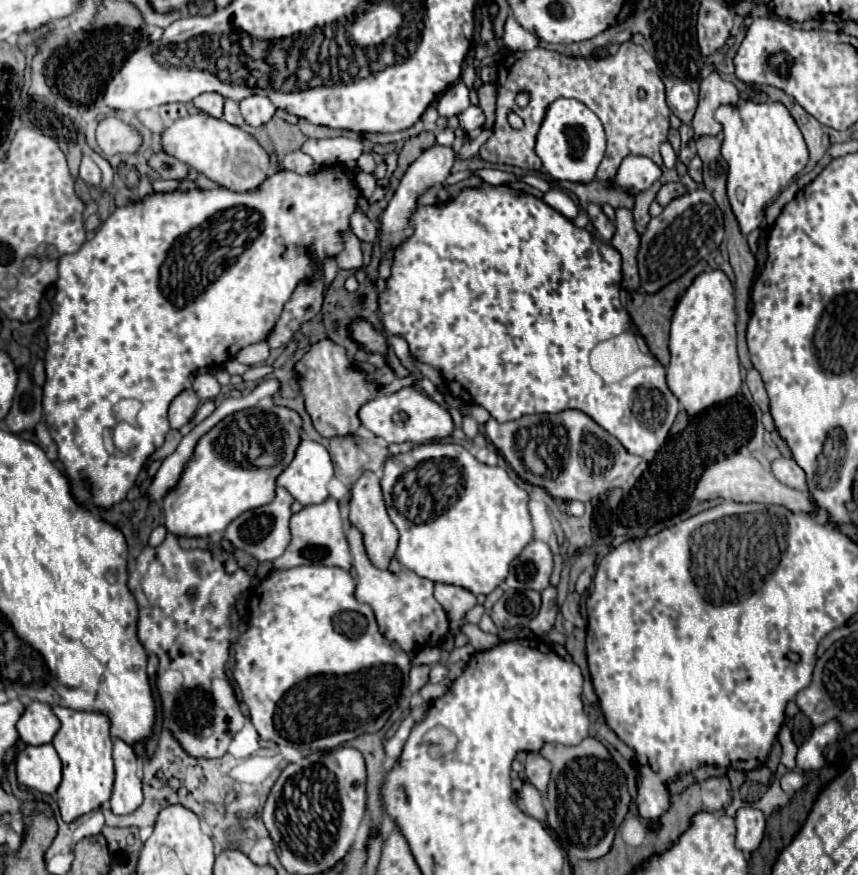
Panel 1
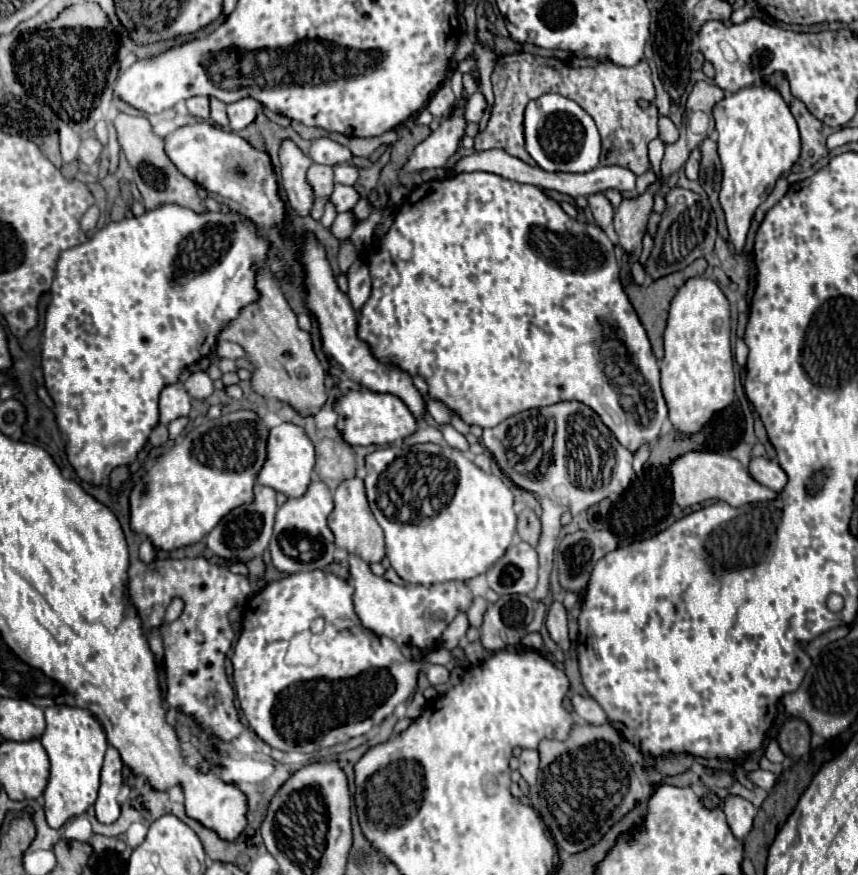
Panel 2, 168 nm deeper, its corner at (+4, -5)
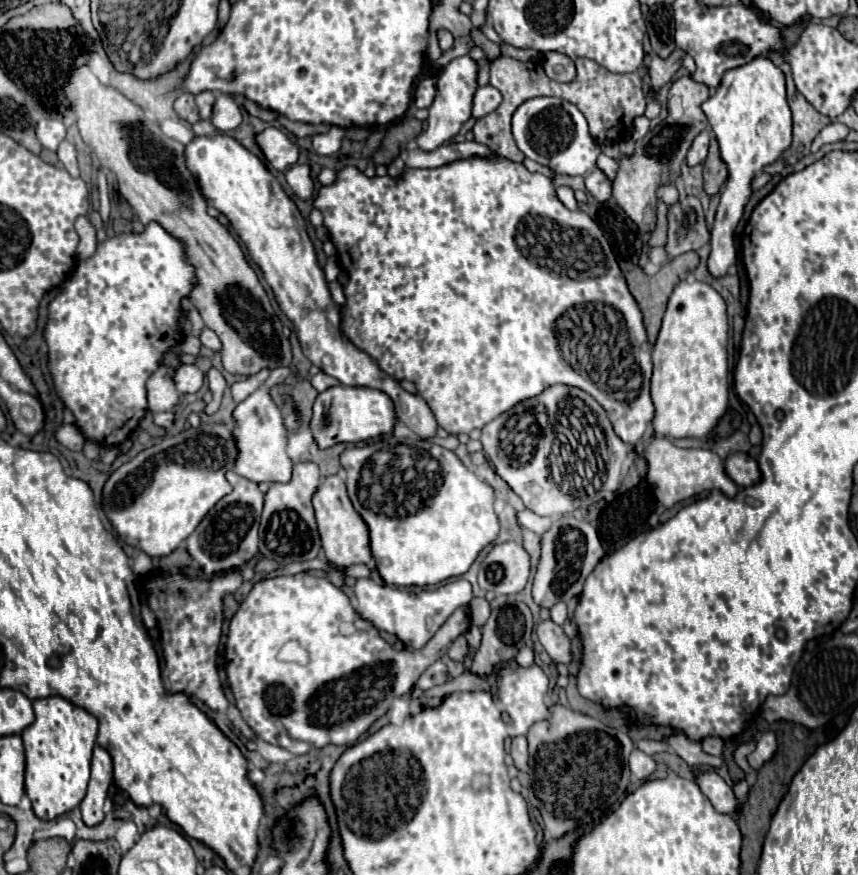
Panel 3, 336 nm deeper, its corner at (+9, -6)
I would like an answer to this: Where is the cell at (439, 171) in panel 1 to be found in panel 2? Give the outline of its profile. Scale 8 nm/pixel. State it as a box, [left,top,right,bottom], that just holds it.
[407,109,465,173]

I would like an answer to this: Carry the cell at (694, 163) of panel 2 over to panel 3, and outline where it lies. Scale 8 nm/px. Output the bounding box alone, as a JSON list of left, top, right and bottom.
[688,130,710,166]

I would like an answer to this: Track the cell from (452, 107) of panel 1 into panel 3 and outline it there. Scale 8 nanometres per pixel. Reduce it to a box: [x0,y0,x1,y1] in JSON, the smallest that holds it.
[414,78,436,108]

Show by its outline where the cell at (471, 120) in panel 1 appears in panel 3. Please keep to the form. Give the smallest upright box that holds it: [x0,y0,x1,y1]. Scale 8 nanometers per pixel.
[472,86,502,118]

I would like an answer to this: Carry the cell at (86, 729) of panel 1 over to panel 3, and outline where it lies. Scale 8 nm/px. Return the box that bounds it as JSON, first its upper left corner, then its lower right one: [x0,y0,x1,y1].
[22,696,98,820]

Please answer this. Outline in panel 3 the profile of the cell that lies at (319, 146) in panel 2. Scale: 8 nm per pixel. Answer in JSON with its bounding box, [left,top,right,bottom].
[312,126,344,156]

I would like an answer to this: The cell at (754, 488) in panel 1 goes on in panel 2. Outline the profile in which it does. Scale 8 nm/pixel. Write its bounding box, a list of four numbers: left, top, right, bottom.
[671,451,777,507]

